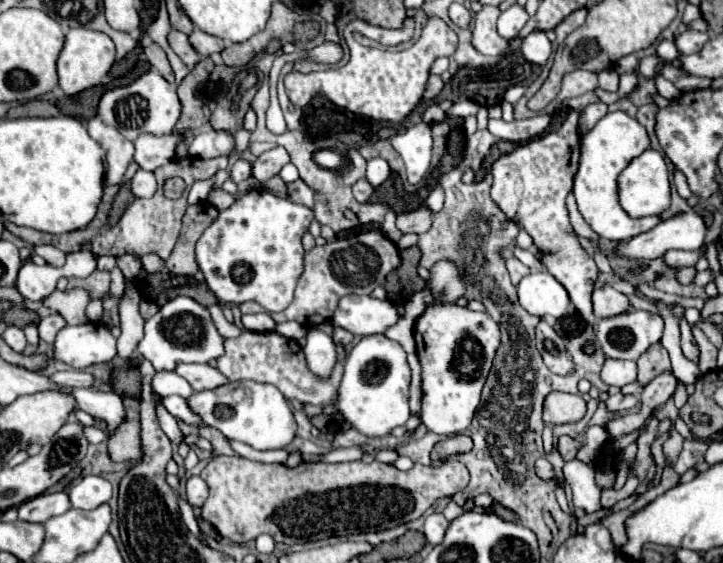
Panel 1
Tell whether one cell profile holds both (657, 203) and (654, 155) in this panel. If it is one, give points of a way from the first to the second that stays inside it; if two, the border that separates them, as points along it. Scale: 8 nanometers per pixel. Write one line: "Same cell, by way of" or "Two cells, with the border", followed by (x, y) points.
Same cell, by way of (659, 192)

